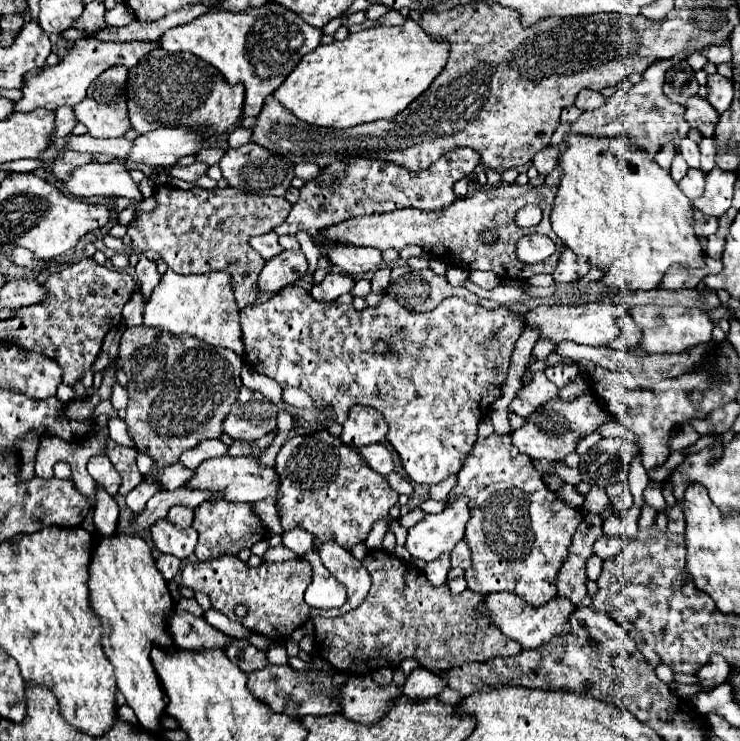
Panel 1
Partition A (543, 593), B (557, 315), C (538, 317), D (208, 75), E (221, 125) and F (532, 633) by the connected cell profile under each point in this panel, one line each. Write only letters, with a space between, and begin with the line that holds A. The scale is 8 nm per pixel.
A
B C
D E
F

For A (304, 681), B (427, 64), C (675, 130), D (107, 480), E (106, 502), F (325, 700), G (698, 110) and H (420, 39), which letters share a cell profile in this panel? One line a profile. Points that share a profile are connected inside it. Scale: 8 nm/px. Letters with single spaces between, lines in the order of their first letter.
A F
B H
C
D
E
G

